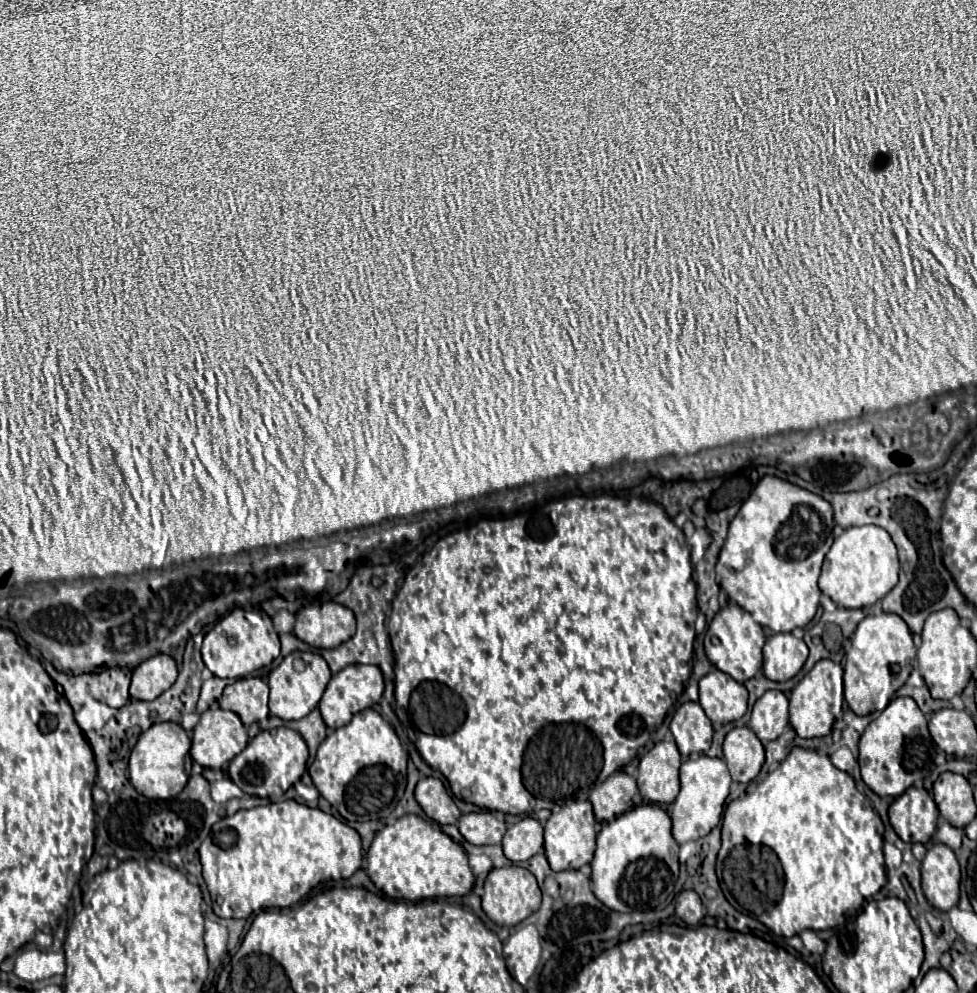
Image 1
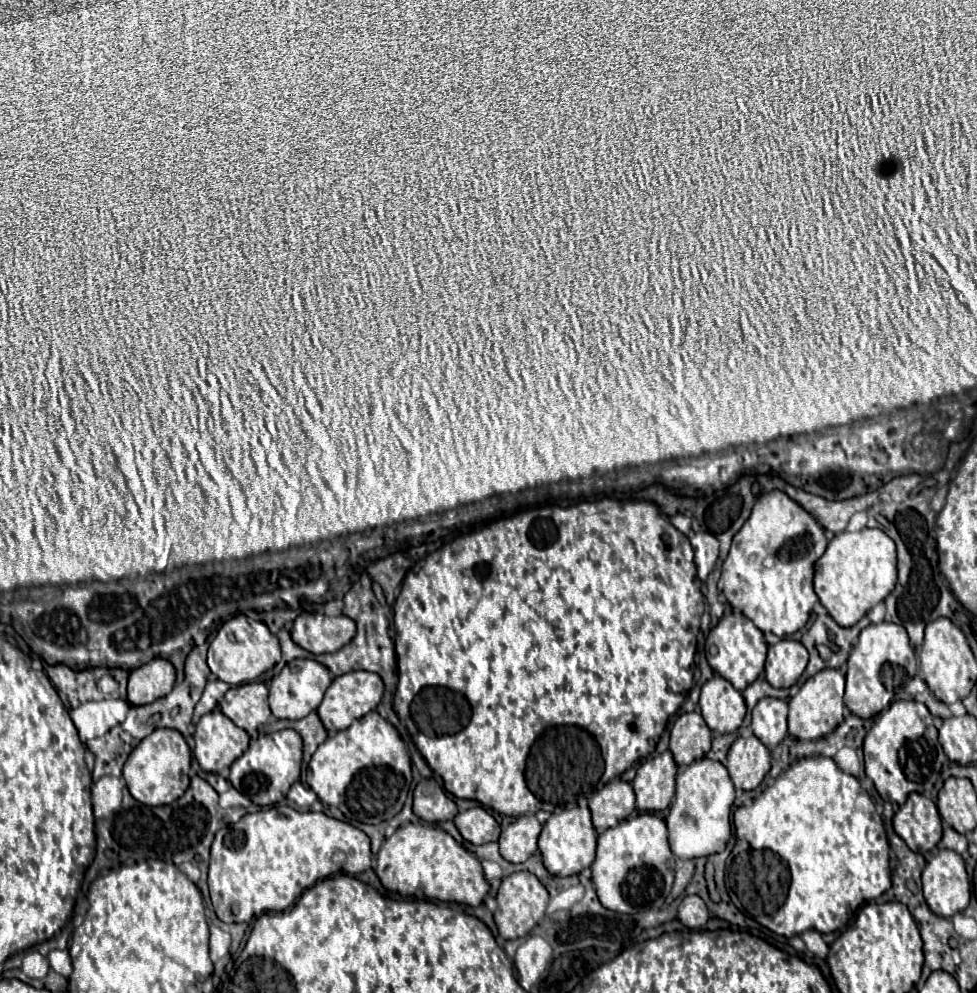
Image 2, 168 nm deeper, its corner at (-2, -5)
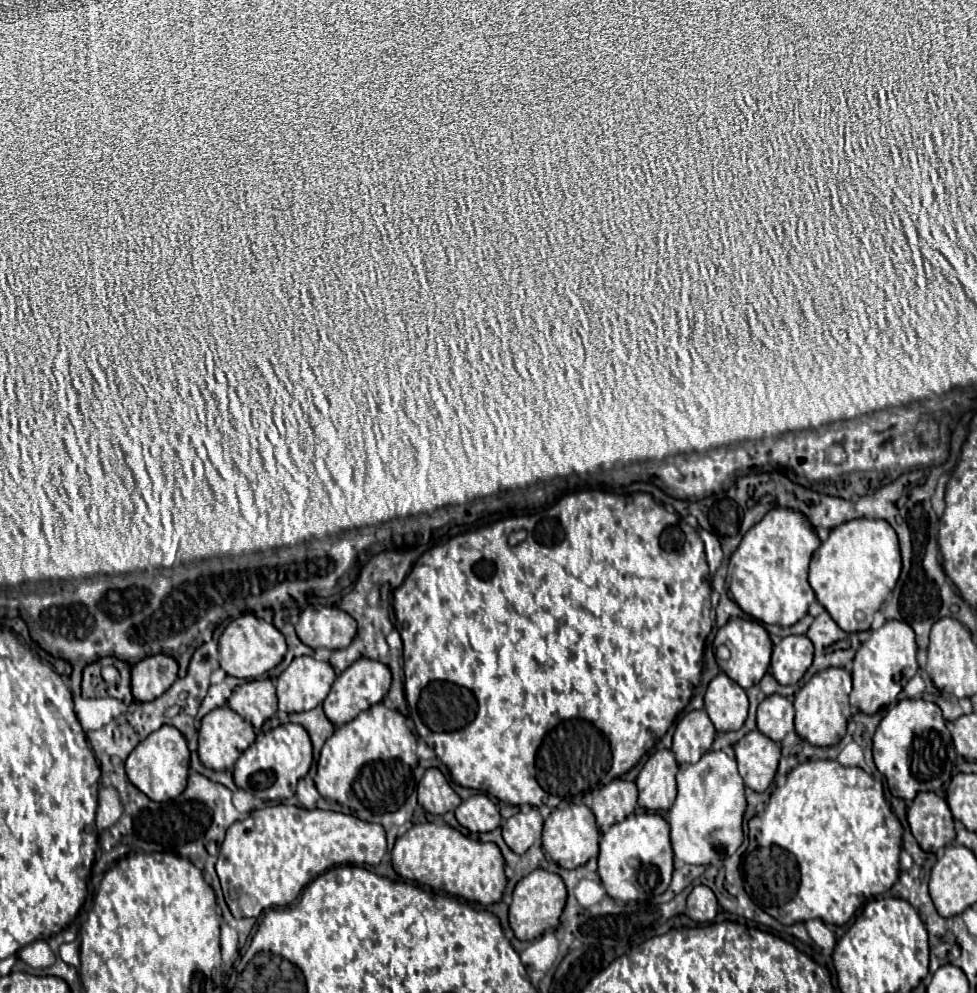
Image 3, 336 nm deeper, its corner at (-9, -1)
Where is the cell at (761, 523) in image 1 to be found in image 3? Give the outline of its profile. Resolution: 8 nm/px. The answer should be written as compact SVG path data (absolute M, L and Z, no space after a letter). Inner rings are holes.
M782 507L772 509L744 535L740 547L730 559L730 593L738 607L762 623L774 623L780 627L798 623L808 613L810 603L816 601L808 583L808 565L818 545L820 539L806 523L804 515Z

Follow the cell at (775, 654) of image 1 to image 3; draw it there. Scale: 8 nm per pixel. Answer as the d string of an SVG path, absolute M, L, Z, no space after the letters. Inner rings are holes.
M788 635L773 646L770 673L780 685L798 683L812 665L812 657L814 647L806 635Z

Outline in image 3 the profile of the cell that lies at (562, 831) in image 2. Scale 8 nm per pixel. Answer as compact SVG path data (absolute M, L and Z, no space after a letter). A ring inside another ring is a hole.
M569 803L558 807L544 821L542 847L564 869L576 869L580 865L586 865L588 859L598 857L598 841L600 841L600 831L594 813L584 804Z

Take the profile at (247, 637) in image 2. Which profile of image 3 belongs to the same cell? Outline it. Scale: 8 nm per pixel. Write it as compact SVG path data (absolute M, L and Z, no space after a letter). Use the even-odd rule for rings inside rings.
M246 613L234 619L220 637L220 643L218 643L220 667L232 677L254 679L274 669L286 655L287 648L284 635L274 627L273 623L266 623L263 619L256 619L252 613Z

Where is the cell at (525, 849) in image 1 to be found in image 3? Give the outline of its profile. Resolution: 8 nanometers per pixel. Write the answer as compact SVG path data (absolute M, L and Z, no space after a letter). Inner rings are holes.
M524 807L510 819L502 821L502 837L514 853L526 853L542 833L542 815L536 807Z

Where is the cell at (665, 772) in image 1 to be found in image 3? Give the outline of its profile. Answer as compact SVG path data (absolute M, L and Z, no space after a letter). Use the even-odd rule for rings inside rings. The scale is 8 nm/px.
M662 749L650 755L642 767L638 785L638 805L650 811L666 811L676 799L676 771L678 763L670 749Z

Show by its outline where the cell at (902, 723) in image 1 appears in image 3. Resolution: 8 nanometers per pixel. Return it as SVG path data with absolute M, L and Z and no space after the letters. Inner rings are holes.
M902 699L882 717L874 735L874 763L878 771L886 777L888 789L894 797L912 801L920 791L938 791L950 783L952 767L956 761L956 749L950 739L950 731L942 717L940 707L922 699Z

